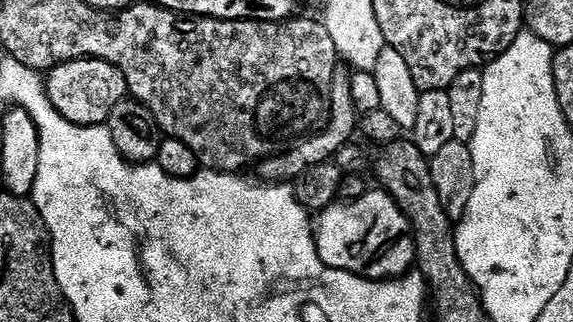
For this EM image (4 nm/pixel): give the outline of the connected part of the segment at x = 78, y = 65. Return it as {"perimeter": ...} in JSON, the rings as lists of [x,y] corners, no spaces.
{"perimeter":[[[70,60],[59,64],[46,73],[45,87],[51,105],[71,124],[79,124],[83,128],[106,125],[110,121],[111,111],[129,96],[125,74],[117,66],[104,60]]]}

